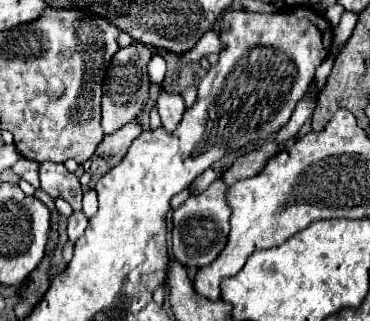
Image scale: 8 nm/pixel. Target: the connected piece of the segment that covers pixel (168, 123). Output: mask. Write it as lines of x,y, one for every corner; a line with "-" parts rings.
161,93
161,99
157,99
157,111
161,115
165,131
173,133
175,127
181,123
181,117
185,113
183,97
175,95
175,93

